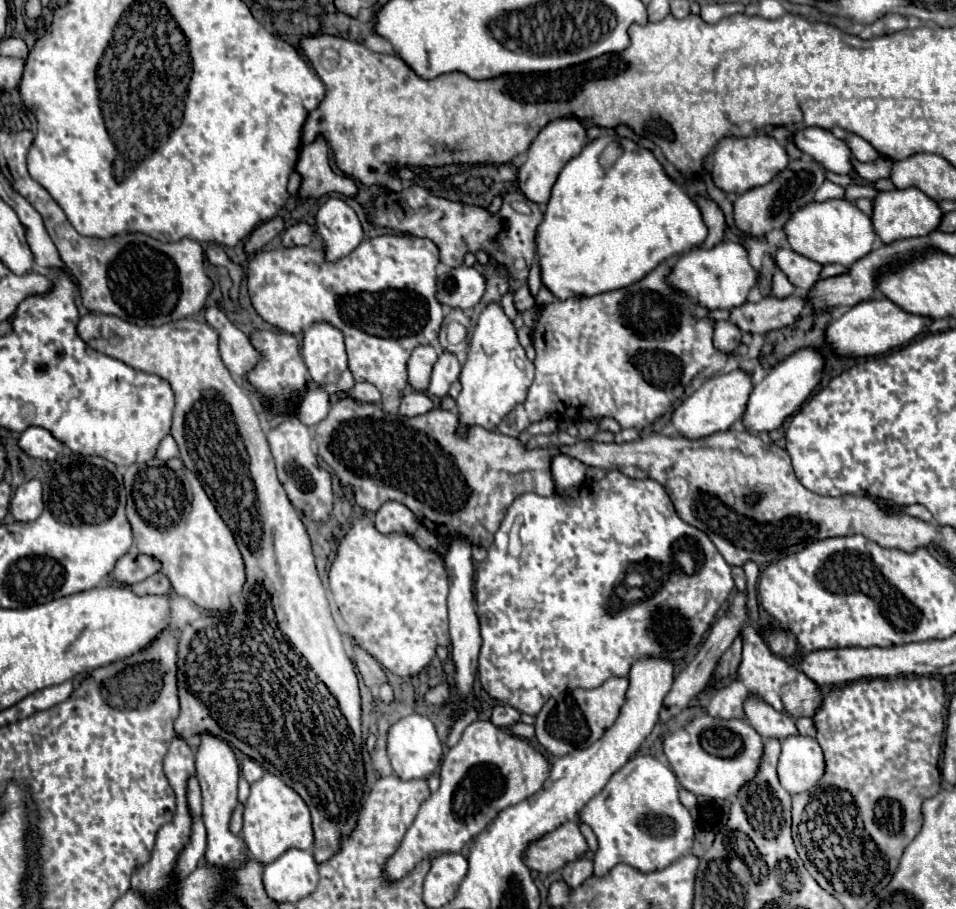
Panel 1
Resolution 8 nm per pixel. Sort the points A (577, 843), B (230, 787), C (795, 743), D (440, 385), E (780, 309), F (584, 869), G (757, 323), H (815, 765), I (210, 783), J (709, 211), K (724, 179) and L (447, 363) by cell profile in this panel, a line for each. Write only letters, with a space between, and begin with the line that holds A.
A
B I
C H
D L
E G
F
J
K

